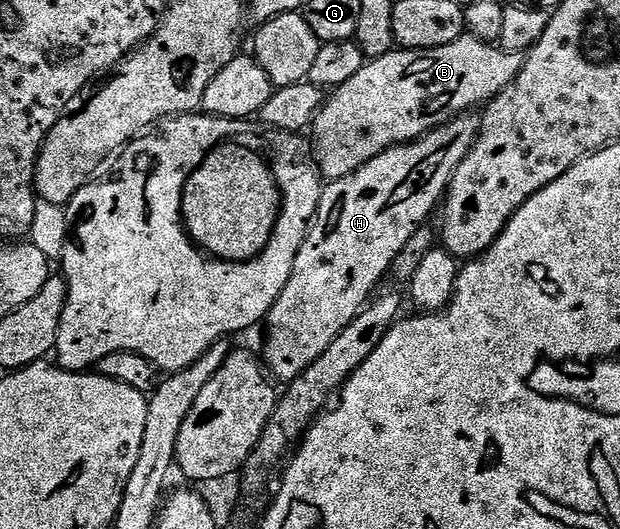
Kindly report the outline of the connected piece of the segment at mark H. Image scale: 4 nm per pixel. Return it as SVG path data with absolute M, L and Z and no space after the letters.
M463 114L419 140L389 148L323 191L317 217L296 254L288 286L264 321L266 345L261 355L275 381L289 382L302 376L375 295L374 287L393 269L404 242L429 221L430 211L439 207L455 170L477 140L480 124L472 117Z

